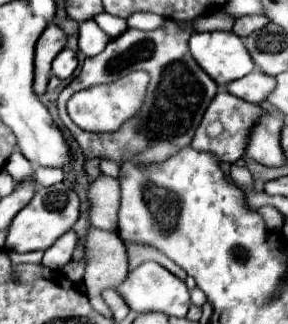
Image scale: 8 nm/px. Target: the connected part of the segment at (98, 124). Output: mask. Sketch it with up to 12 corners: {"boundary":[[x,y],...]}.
{"boundary":[[149,75],[83,89],[69,117],[93,133],[117,131],[139,111]]}

